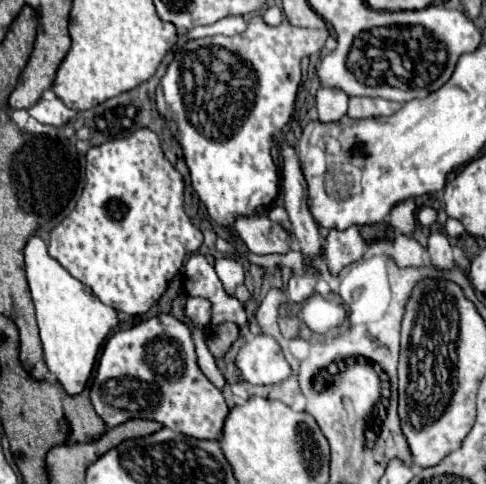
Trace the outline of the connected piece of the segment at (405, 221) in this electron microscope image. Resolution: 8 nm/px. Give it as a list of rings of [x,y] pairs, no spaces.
[[[409,198],[409,200],[403,200],[401,204],[393,206],[391,214],[389,214],[389,226],[393,228],[395,236],[413,236],[415,228],[417,228],[417,204],[415,204],[415,198]]]

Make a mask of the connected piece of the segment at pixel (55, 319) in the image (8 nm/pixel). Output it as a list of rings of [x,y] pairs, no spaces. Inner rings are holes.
[[[33,236],[25,246],[25,272],[37,310],[45,362],[67,394],[81,394],[91,378],[103,340],[109,336],[109,330],[117,326],[117,310],[105,306],[89,286],[73,278],[51,258],[47,244],[39,236]]]

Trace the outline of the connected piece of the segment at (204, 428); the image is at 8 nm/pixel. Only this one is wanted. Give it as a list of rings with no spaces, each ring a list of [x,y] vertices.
[[[161,314],[155,318],[149,318],[129,330],[119,330],[115,332],[101,354],[97,374],[91,384],[91,402],[95,406],[95,412],[103,418],[103,422],[113,428],[117,424],[123,424],[125,420],[133,418],[147,418],[161,422],[163,426],[171,428],[173,432],[191,436],[191,438],[201,438],[201,440],[221,440],[225,416],[229,414],[229,408],[225,404],[223,394],[205,378],[205,374],[199,368],[187,366],[183,368],[181,352],[177,348],[193,348],[191,342],[191,330],[187,324],[179,322],[171,314]]]

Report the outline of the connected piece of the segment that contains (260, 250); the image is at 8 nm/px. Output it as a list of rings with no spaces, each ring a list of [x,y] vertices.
[[[267,216],[239,218],[235,230],[253,254],[287,254],[291,250],[291,232]]]

